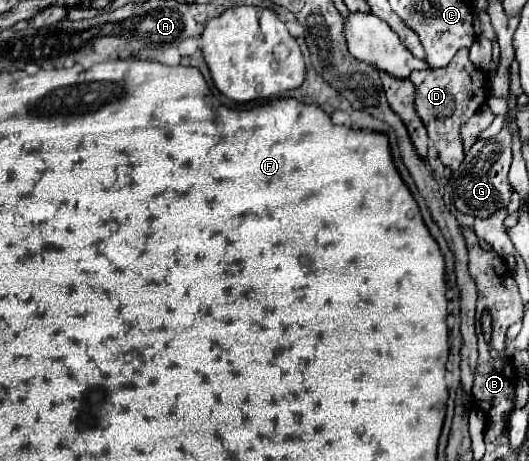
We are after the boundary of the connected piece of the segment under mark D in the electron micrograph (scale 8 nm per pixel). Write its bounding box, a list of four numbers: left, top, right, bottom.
[410,51,488,175]

